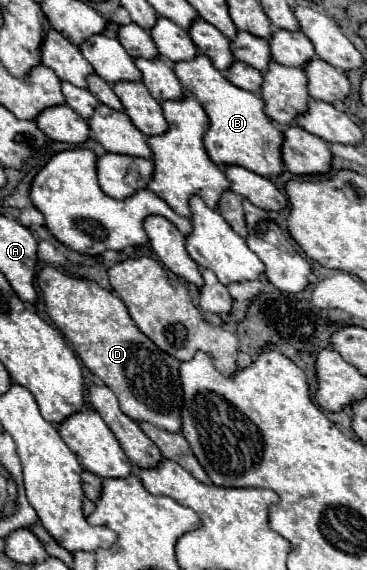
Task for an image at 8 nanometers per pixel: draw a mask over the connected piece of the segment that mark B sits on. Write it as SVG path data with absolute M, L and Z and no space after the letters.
M198 54L192 60L176 62L174 72L182 88L192 92L202 104L204 112L208 114L210 126L204 134L204 146L208 156L216 164L222 164L222 166L238 164L260 176L276 176L282 172L282 160L280 160L282 132L270 124L270 118L264 114L262 110L264 104L258 94L232 86L222 76L222 72L218 72L210 64L210 58L204 54Z

